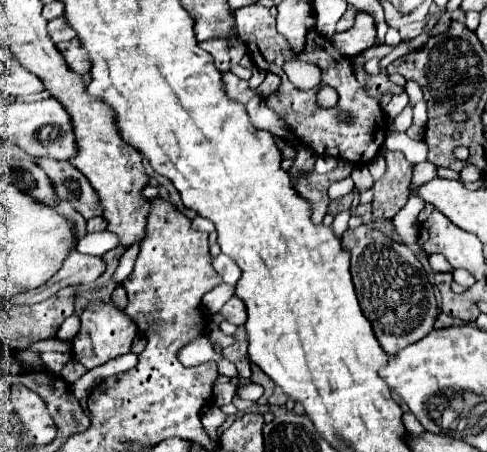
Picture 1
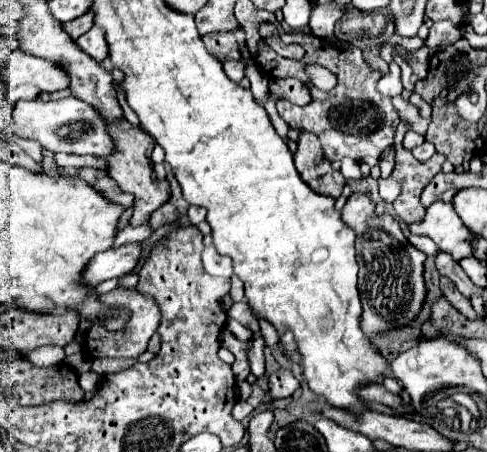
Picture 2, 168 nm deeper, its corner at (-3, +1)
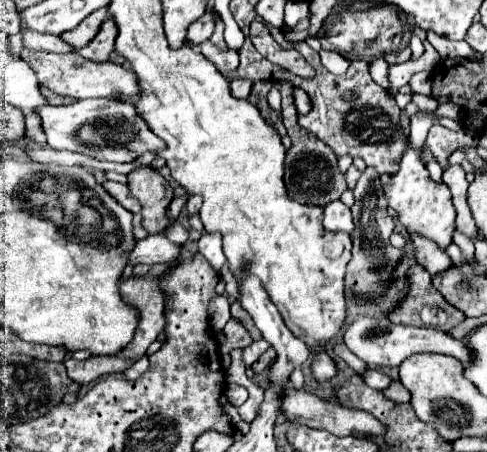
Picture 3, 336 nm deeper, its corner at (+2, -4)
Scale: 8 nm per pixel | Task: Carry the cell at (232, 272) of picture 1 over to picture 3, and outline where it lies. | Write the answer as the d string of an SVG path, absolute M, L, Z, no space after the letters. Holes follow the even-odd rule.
M204 233L198 247L200 247L200 253L206 257L206 261L212 265L212 269L220 271L220 267L226 261L224 251L222 251L222 235L220 233Z

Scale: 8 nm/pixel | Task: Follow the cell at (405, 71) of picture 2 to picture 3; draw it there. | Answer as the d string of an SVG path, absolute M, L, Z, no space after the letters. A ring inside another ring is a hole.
M425 144L423 146L423 154L424 154L424 159L426 161L425 163L425 167L428 169L431 178L435 181L435 182L442 182L442 174L443 174L443 170L440 167L439 163L436 161L436 159L434 158L434 156L432 155L429 147Z

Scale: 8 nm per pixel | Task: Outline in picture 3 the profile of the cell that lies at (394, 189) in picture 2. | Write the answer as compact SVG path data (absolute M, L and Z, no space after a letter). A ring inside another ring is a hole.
M418 111L416 115L410 117L410 149L404 153L400 171L392 175L392 183L384 183L384 193L388 197L388 205L398 211L398 221L410 231L410 233L420 233L440 245L440 249L446 249L452 243L452 231L454 231L454 219L456 219L456 209L452 205L452 195L450 189L444 183L434 183L430 179L428 169L420 161L420 149L426 141L426 135L432 125L438 121L450 121L450 127L462 129L462 121L456 119L438 119L432 111Z

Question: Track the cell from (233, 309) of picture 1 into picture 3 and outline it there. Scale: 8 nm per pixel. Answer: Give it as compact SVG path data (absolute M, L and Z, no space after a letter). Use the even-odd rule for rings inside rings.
M230 319L230 321L226 323L226 327L222 329L222 333L224 333L224 337L226 337L226 341L220 343L220 347L218 347L218 351L220 351L222 355L230 353L232 349L248 347L248 345L252 343L252 337L248 335L248 331L246 331L238 321L234 321L234 319Z

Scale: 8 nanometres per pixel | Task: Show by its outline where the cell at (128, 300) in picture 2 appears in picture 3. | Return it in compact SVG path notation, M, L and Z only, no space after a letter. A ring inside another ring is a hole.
M128 277L120 285L122 297L138 307L140 311L140 325L132 343L118 353L118 357L144 357L146 349L152 341L164 331L166 317L164 317L164 291L158 285L158 279L152 277Z

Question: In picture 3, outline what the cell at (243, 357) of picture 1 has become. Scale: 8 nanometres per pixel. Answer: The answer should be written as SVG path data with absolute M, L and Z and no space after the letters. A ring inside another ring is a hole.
M268 349L254 365L252 365L252 369L254 369L254 373L262 373L266 367L270 367L270 363L276 359L276 355L274 355L274 351L272 349Z

